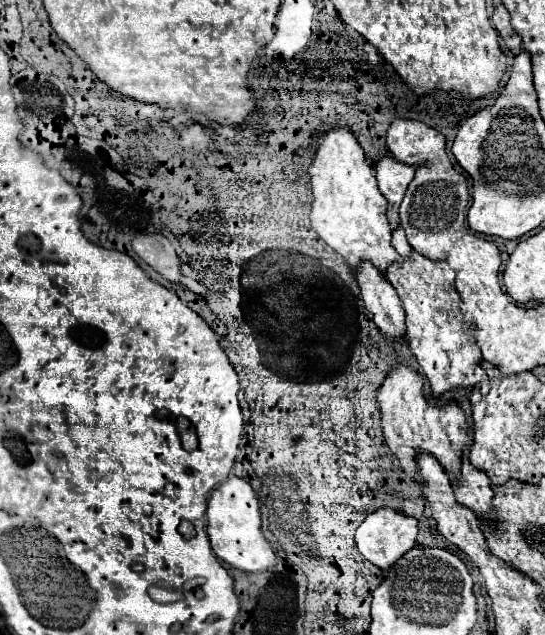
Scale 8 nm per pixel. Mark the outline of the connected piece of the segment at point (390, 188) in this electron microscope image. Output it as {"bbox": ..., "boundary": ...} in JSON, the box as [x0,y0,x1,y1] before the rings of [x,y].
{"bbox":[376,155,414,227],"boundary":[[[384,155],[376,165],[376,179],[382,195],[388,199],[388,221],[390,227],[398,227],[398,207],[406,193],[408,183],[414,179],[414,167],[400,163],[392,155]]]}

